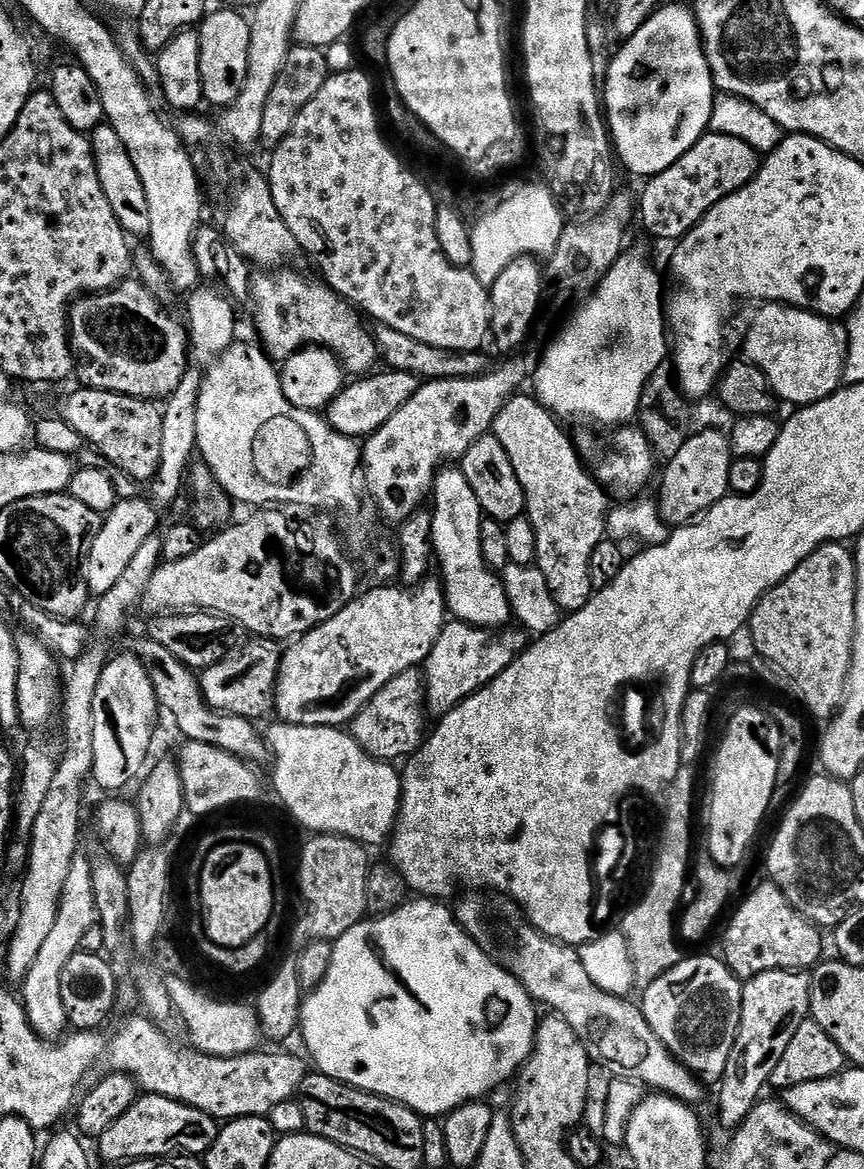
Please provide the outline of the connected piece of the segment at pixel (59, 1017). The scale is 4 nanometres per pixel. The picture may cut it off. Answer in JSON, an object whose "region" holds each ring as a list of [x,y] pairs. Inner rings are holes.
{"region":[[[80,854],[77,855],[76,860],[70,866],[70,872],[66,874],[66,882],[62,882],[62,894],[58,902],[58,914],[54,918],[54,927],[50,929],[49,936],[42,941],[42,947],[38,950],[34,963],[30,965],[30,970],[26,970],[23,981],[18,988],[18,995],[24,1009],[28,1012],[30,1026],[41,1038],[49,1042],[61,1039],[70,1028],[66,1006],[62,1003],[62,969],[66,966],[66,962],[70,962],[72,955],[80,951],[82,934],[86,934],[86,930],[97,927],[98,924],[89,861],[87,855],[84,857],[84,854]]]}

